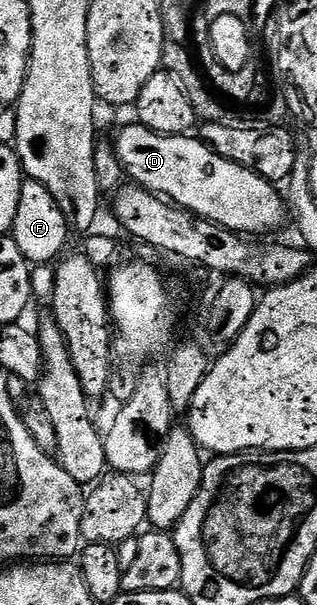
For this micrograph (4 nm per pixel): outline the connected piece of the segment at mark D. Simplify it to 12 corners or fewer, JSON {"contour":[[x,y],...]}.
{"contour":[[132,124],[124,175],[244,236],[277,229],[284,195],[198,137]]}

